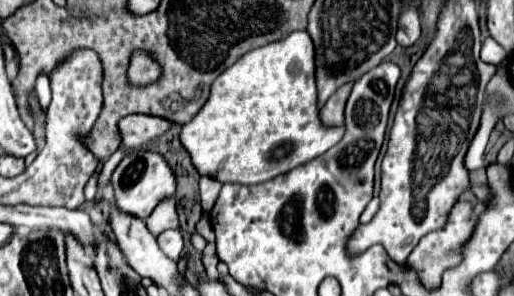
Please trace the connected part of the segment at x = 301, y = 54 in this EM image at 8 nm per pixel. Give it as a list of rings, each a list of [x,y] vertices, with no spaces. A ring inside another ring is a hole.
[[[296,31],[282,41],[250,49],[228,67],[212,83],[210,97],[198,115],[182,125],[180,143],[202,177],[254,185],[316,159],[342,135],[344,127],[328,129],[318,119],[314,45],[306,31]]]

